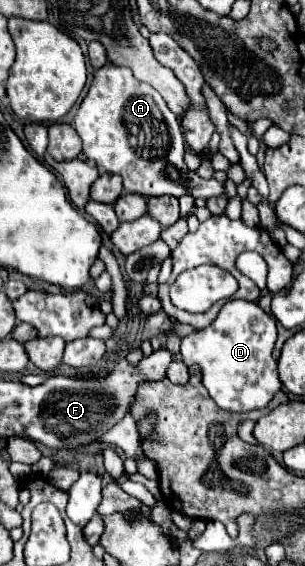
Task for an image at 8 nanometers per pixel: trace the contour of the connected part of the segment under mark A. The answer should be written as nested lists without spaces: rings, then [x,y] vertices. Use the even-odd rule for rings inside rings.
[[[106,64],[106,66],[102,66],[102,70],[96,70],[94,72],[94,80],[92,80],[92,84],[90,84],[90,90],[88,90],[88,94],[86,94],[86,98],[84,98],[84,102],[80,104],[80,108],[78,108],[78,112],[76,112],[76,118],[74,118],[74,128],[76,128],[76,132],[78,132],[78,136],[82,138],[82,144],[84,144],[84,148],[82,148],[82,152],[86,154],[86,158],[88,160],[94,160],[98,166],[102,166],[106,172],[112,172],[112,174],[120,174],[122,178],[124,178],[124,190],[126,192],[136,192],[136,194],[142,194],[142,196],[162,196],[162,194],[170,194],[170,196],[176,196],[176,198],[180,198],[182,194],[200,194],[200,192],[196,192],[196,190],[200,190],[200,188],[194,188],[194,174],[190,174],[190,170],[186,168],[186,164],[184,164],[184,152],[186,152],[186,146],[184,146],[184,134],[182,134],[182,128],[180,128],[180,120],[178,120],[178,116],[166,106],[166,102],[164,102],[164,98],[150,86],[150,84],[144,84],[144,82],[138,82],[136,78],[134,78],[134,74],[126,68],[126,66],[114,66],[114,64]],[[166,166],[174,166],[178,172],[180,172],[180,182],[178,180],[170,180],[168,178],[168,174],[166,174]]]

